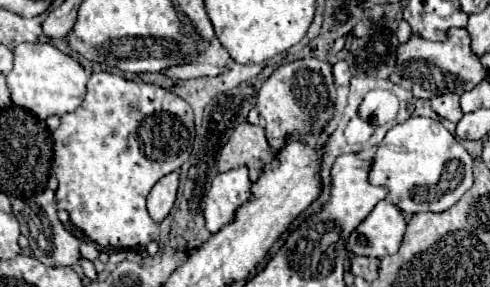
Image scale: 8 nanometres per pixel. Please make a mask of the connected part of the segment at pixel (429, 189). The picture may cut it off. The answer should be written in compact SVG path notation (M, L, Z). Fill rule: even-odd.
M412 116L392 126L378 144L368 182L384 186L388 190L388 200L402 212L444 212L472 186L472 156L442 122Z

